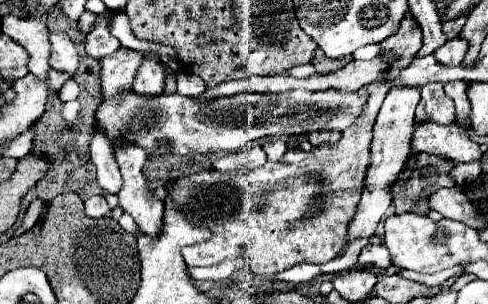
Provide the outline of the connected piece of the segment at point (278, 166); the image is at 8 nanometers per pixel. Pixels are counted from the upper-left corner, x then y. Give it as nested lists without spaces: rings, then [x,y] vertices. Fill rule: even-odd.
[[[403,17],[399,31],[381,43],[381,53],[395,55],[389,73],[381,81],[361,89],[369,93],[367,105],[361,117],[343,131],[335,147],[319,147],[313,149],[313,153],[289,149],[279,161],[267,161],[263,167],[247,173],[205,169],[169,181],[165,189],[175,207],[185,213],[195,227],[211,231],[211,237],[203,243],[183,249],[187,267],[211,267],[243,255],[247,259],[245,267],[253,275],[273,277],[297,263],[327,263],[339,255],[339,251],[347,247],[347,223],[351,223],[359,205],[359,191],[363,191],[363,175],[371,159],[371,119],[377,117],[389,91],[385,81],[397,77],[417,55],[419,47],[421,27],[415,19]]]

